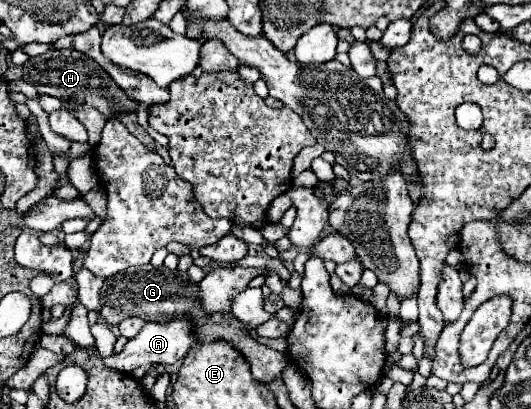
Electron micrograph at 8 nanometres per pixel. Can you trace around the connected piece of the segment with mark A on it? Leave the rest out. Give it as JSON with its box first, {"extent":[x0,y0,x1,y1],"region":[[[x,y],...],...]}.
{"extent":[104,317,196,373],"region":[[[182,317],[182,319],[176,319],[176,321],[166,321],[166,323],[146,323],[142,327],[142,331],[126,343],[122,353],[106,357],[104,365],[108,369],[116,369],[120,373],[130,373],[132,369],[142,367],[142,365],[170,365],[170,363],[176,363],[178,359],[186,357],[188,349],[196,341],[194,331],[196,331],[196,325],[192,325],[192,321],[188,321],[188,317]]]}

